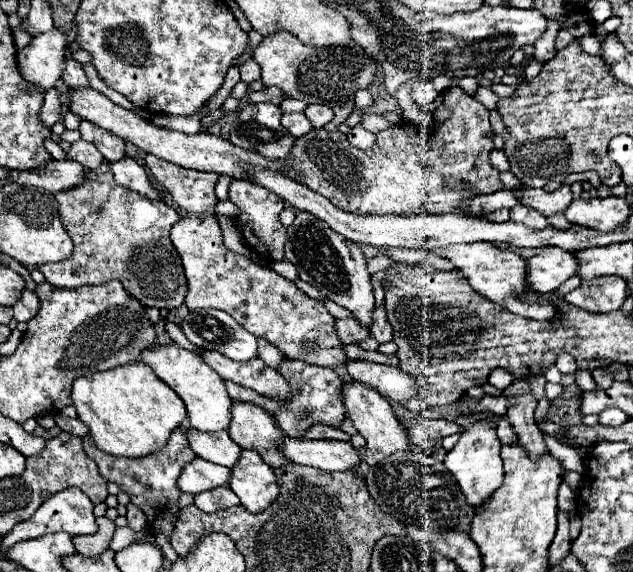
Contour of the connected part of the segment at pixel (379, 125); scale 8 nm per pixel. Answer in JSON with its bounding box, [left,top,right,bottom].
[360,114,390,132]

